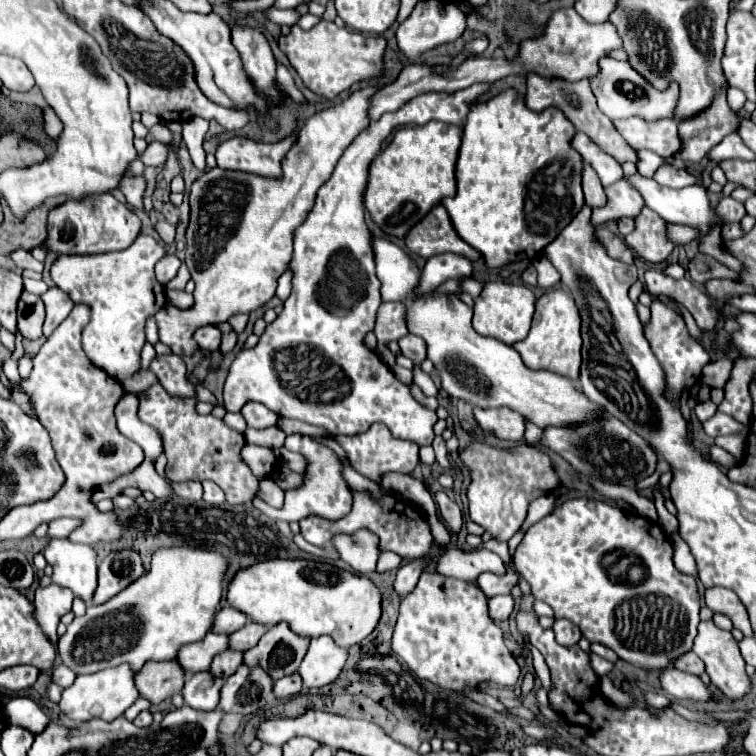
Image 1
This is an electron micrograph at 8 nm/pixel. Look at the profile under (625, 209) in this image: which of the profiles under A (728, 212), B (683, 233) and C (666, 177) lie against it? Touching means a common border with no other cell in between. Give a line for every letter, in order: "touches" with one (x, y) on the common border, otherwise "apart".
A: apart
B: apart
C: apart

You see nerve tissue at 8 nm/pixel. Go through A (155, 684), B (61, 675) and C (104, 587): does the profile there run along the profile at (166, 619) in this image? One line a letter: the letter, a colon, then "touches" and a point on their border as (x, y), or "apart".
A: touches (156, 661)
B: touches (68, 666)
C: touches (120, 591)

